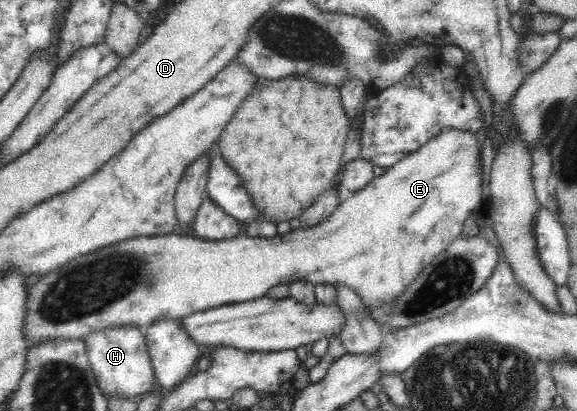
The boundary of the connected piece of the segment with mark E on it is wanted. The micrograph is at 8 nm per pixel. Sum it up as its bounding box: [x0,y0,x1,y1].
[25,129,487,348]

